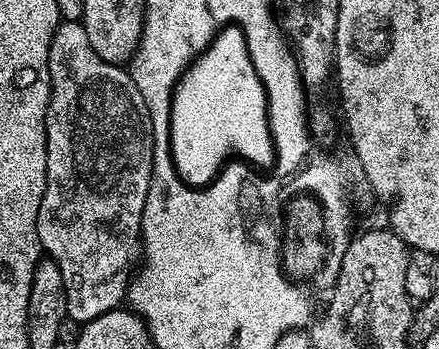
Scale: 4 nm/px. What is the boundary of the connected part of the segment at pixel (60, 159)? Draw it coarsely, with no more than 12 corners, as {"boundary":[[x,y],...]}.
{"boundary":[[82,21],[49,44],[42,253],[67,316],[124,305],[151,107]]}

